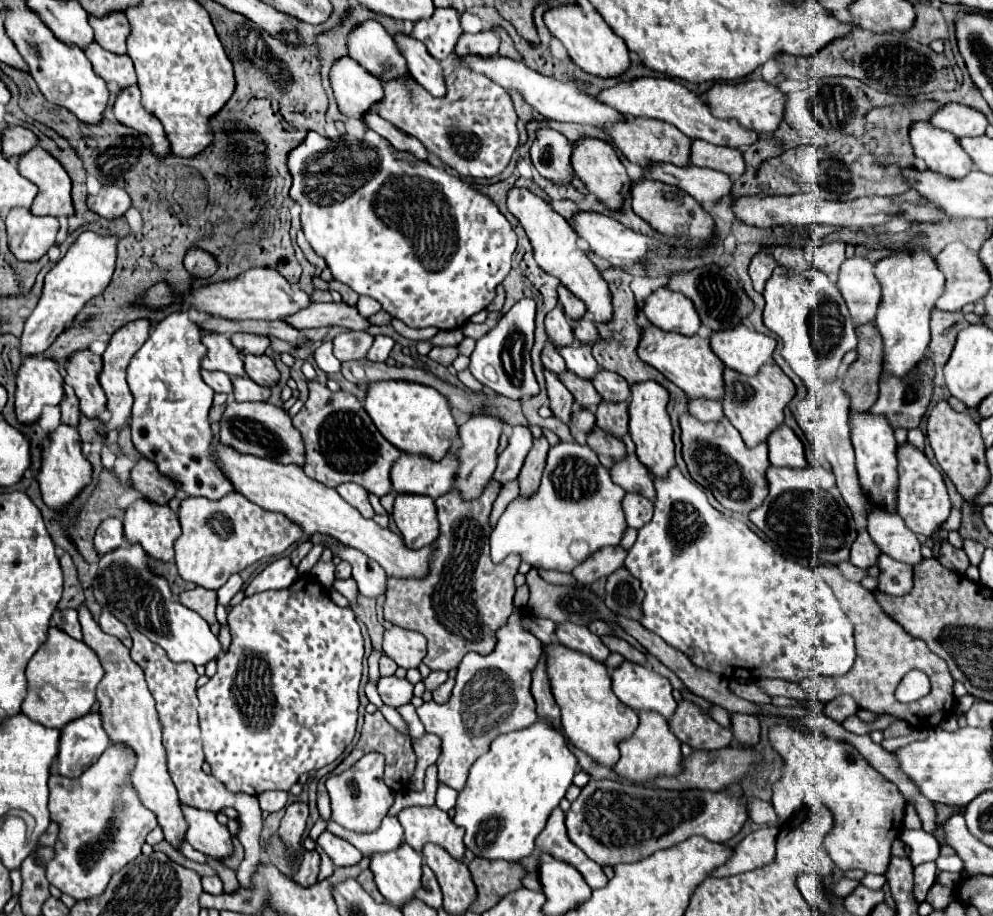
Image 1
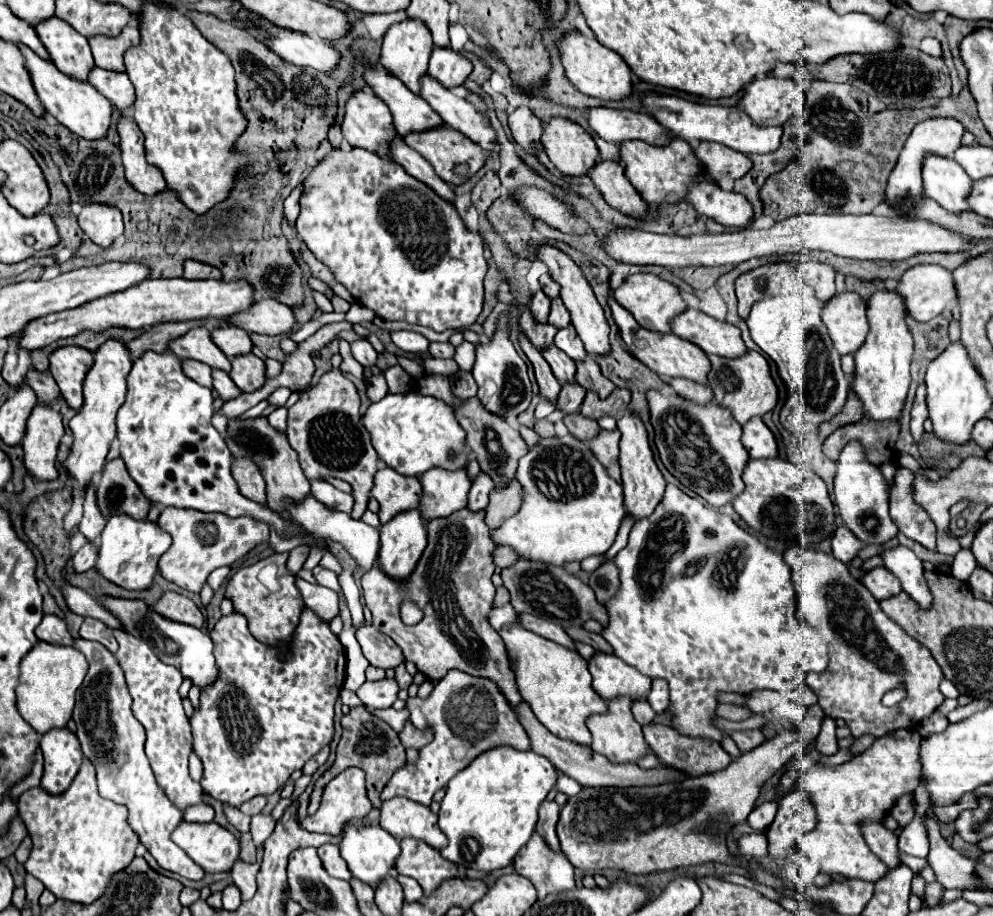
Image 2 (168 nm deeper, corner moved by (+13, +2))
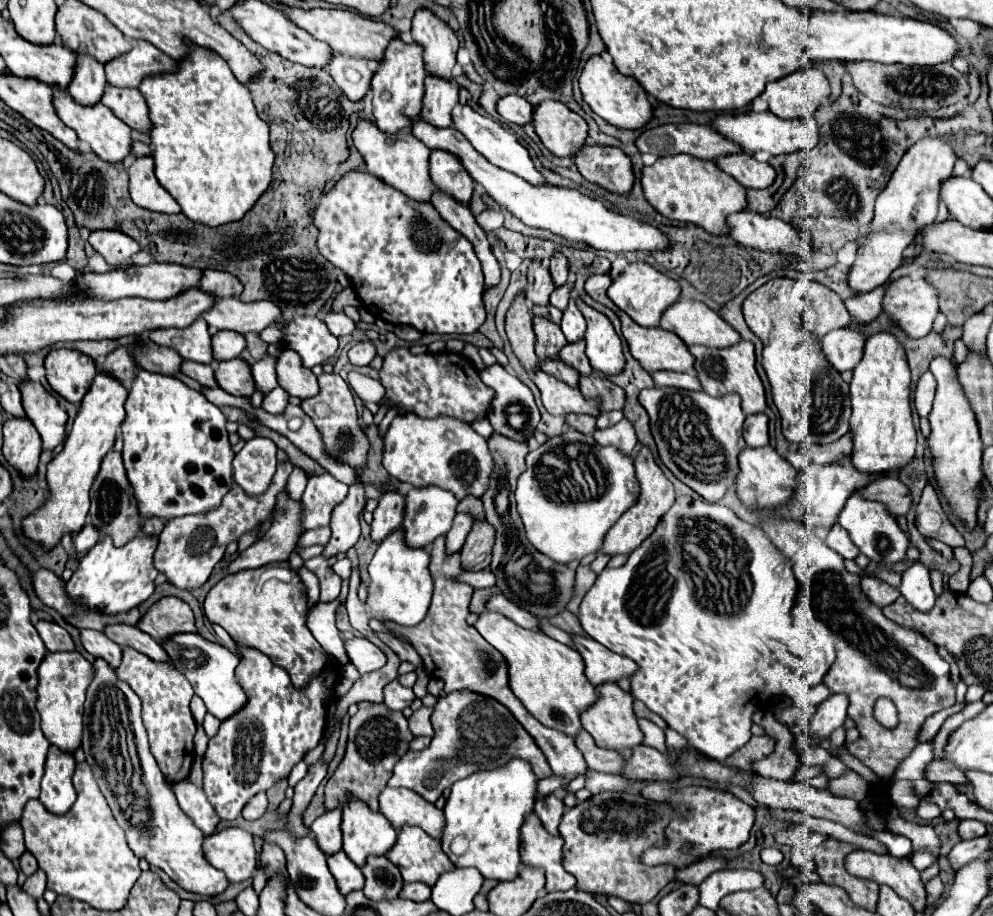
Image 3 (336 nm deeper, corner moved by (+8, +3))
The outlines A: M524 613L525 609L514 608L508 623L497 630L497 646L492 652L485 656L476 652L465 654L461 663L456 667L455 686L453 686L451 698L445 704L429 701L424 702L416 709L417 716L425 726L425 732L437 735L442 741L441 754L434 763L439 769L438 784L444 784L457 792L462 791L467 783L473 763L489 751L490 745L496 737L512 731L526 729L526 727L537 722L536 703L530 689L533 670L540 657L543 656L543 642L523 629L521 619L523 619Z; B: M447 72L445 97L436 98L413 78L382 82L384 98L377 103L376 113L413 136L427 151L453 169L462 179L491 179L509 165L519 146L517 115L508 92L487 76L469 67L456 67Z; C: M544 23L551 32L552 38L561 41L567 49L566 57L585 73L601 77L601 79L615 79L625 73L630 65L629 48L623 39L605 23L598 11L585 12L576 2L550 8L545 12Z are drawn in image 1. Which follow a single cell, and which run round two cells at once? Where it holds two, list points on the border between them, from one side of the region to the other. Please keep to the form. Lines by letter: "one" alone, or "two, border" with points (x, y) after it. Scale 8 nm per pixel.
A: one
B: one
C: one

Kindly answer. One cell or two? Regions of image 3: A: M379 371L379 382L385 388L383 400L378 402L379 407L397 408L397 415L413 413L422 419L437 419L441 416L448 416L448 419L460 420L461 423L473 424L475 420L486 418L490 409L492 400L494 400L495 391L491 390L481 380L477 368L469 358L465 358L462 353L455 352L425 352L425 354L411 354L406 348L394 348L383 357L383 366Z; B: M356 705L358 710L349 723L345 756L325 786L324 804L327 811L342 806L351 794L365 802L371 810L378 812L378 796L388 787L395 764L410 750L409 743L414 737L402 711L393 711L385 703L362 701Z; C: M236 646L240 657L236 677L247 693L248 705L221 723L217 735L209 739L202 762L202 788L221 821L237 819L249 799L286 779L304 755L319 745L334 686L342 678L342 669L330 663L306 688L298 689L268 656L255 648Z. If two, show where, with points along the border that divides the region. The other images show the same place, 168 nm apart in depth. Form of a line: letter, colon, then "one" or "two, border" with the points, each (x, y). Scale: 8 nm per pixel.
A: one
B: one
C: one

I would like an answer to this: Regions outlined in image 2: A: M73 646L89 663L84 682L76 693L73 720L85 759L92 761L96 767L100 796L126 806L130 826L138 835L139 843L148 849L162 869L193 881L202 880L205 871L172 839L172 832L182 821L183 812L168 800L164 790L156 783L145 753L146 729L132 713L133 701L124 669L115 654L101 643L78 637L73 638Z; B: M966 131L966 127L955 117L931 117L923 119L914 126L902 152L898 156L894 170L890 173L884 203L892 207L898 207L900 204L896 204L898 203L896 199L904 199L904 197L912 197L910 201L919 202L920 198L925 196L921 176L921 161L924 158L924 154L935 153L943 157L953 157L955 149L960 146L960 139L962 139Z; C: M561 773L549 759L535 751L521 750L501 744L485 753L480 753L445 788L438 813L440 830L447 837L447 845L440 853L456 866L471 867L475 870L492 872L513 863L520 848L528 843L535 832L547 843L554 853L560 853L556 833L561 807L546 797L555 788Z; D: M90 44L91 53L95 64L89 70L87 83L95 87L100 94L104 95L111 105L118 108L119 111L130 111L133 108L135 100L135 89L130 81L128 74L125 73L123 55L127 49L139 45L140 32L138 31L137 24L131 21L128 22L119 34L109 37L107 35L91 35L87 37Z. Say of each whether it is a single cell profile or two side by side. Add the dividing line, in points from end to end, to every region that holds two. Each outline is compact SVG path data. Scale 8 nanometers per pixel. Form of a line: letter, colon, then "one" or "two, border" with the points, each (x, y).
A: one
B: one
C: two, border (545, 799), (538, 808), (535, 831)
D: two, border (95, 64), (110, 70), (124, 72)

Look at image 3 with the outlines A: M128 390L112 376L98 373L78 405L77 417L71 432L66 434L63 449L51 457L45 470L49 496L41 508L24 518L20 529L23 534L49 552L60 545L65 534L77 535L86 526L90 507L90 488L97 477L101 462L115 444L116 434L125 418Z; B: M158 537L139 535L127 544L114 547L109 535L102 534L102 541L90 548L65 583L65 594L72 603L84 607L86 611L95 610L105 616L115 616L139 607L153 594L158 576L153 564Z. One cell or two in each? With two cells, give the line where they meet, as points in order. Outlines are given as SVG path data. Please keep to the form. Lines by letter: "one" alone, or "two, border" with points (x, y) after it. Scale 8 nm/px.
A: one
B: one

